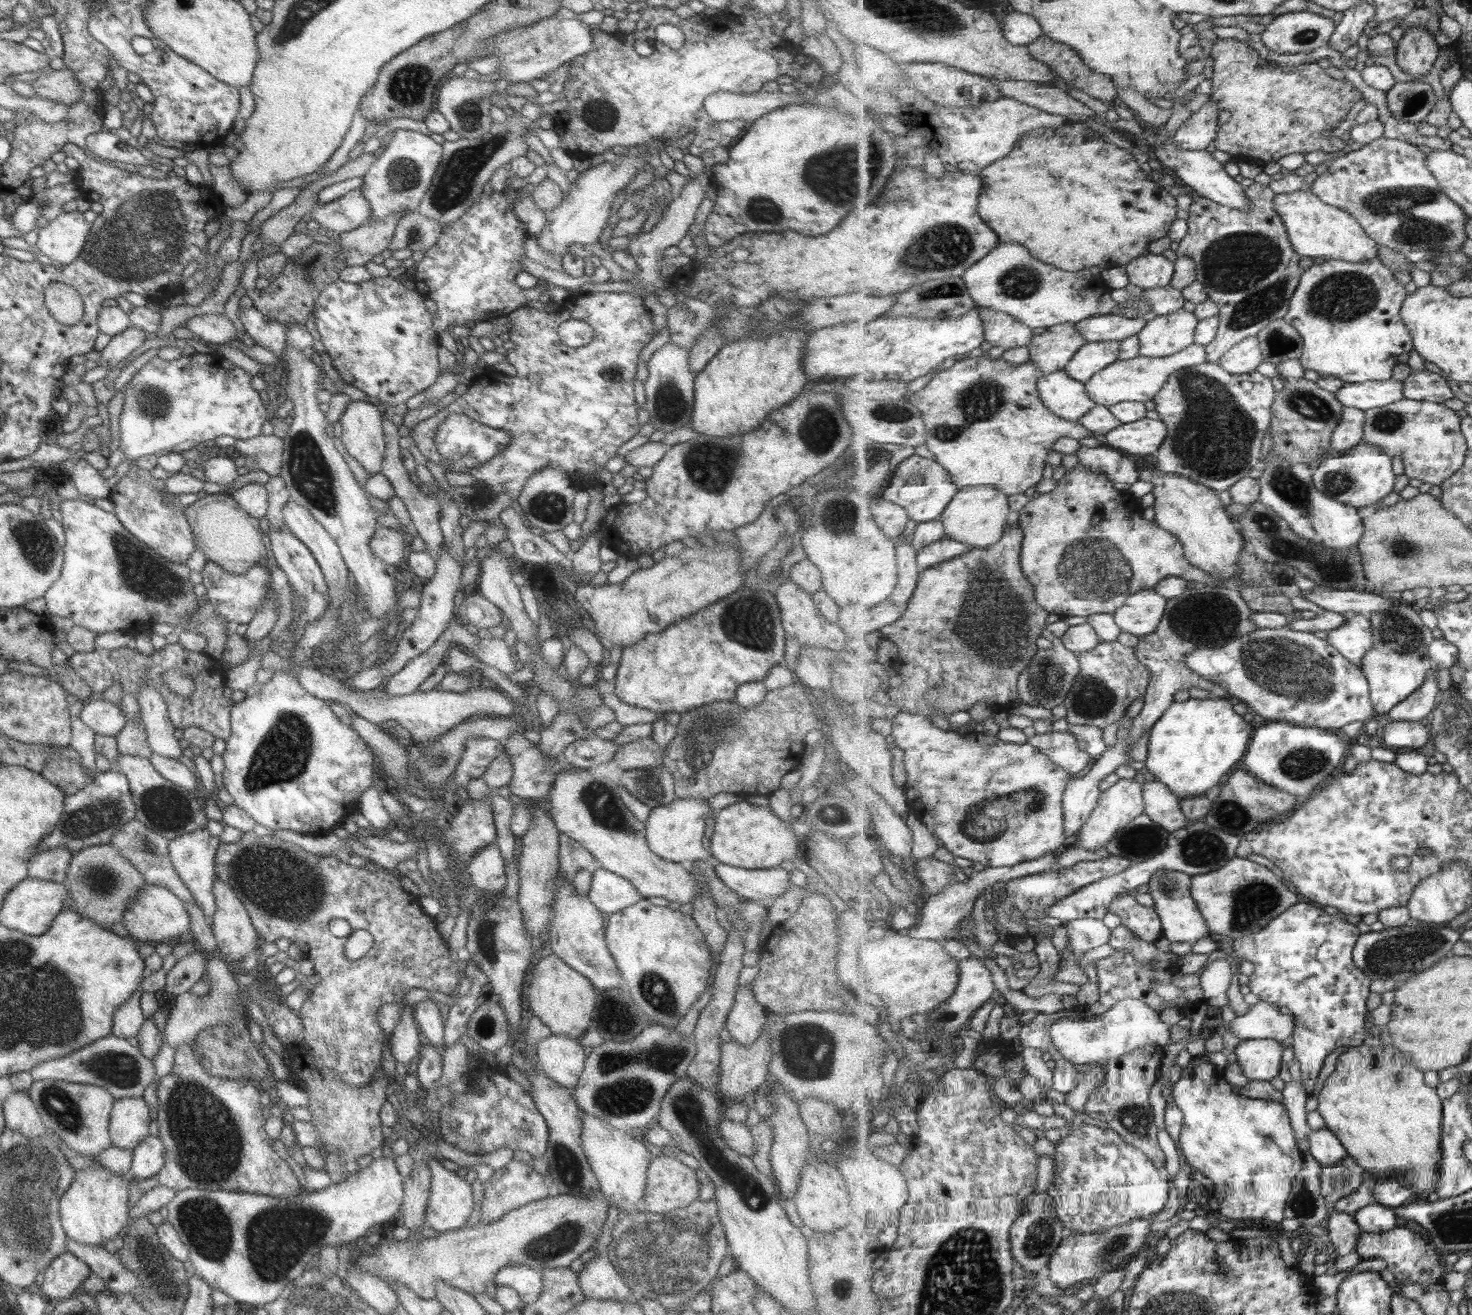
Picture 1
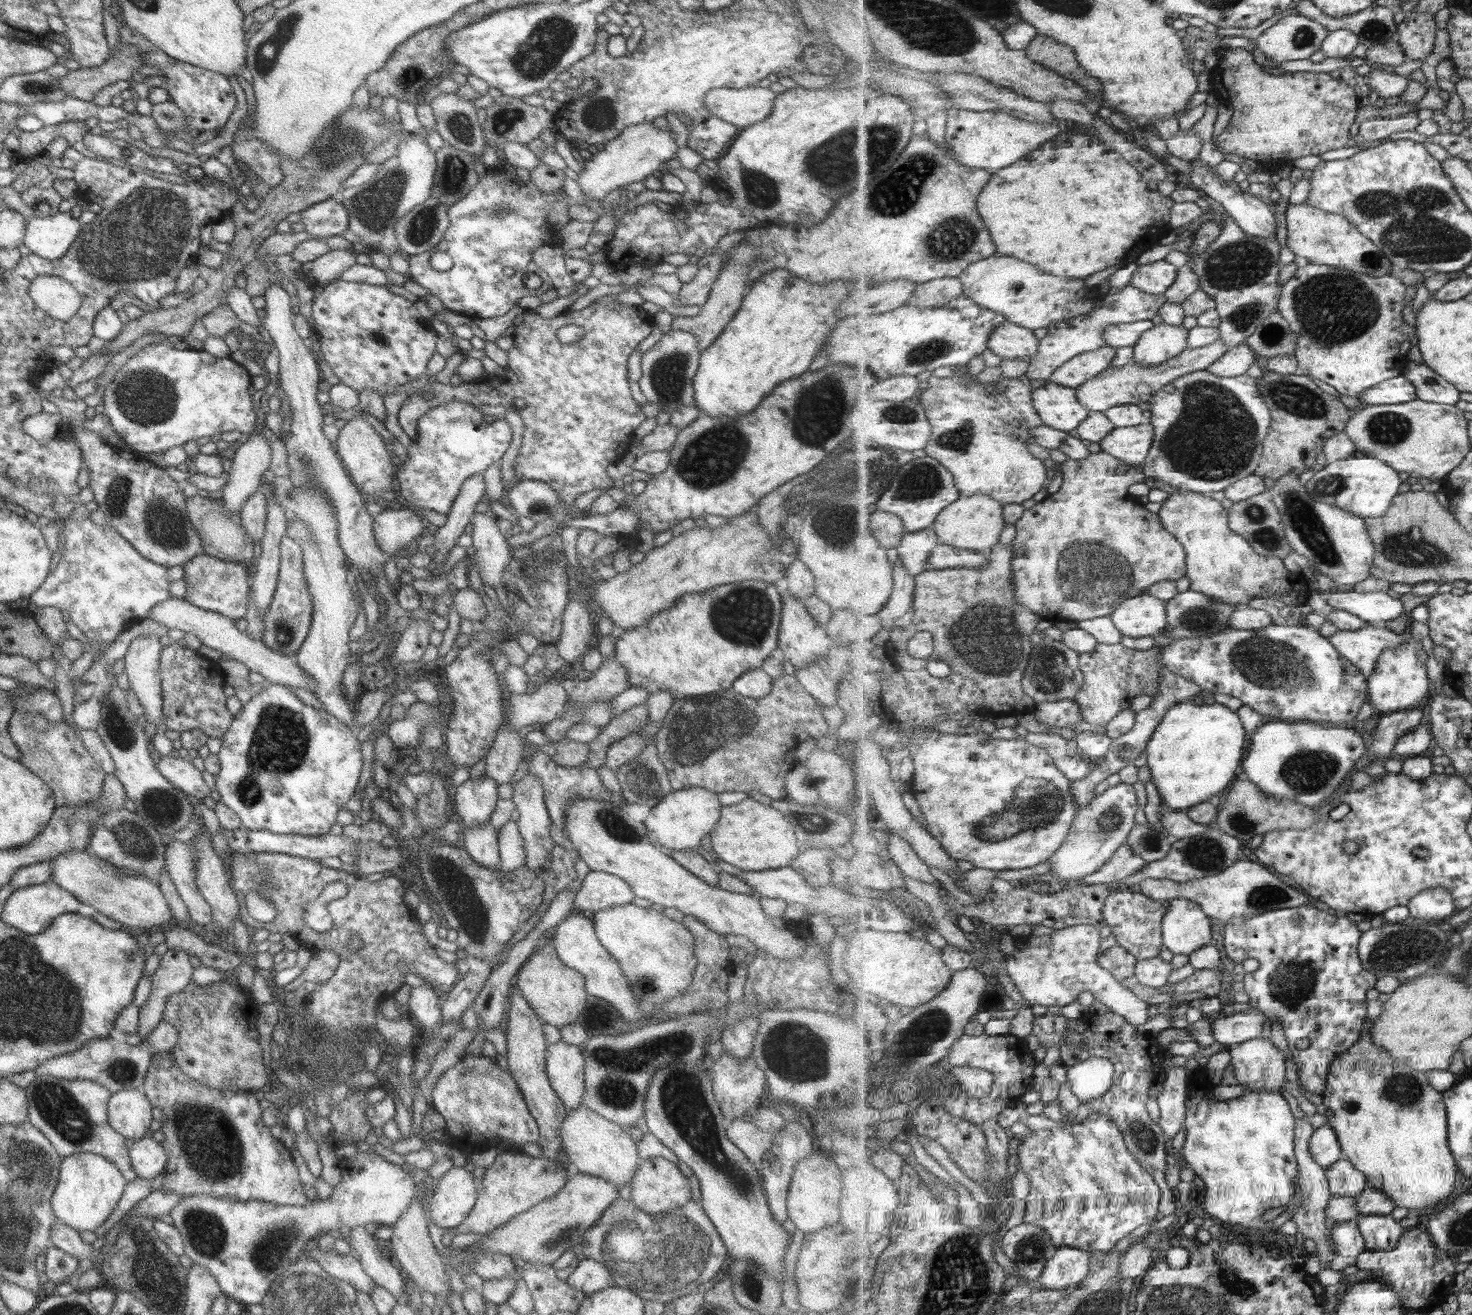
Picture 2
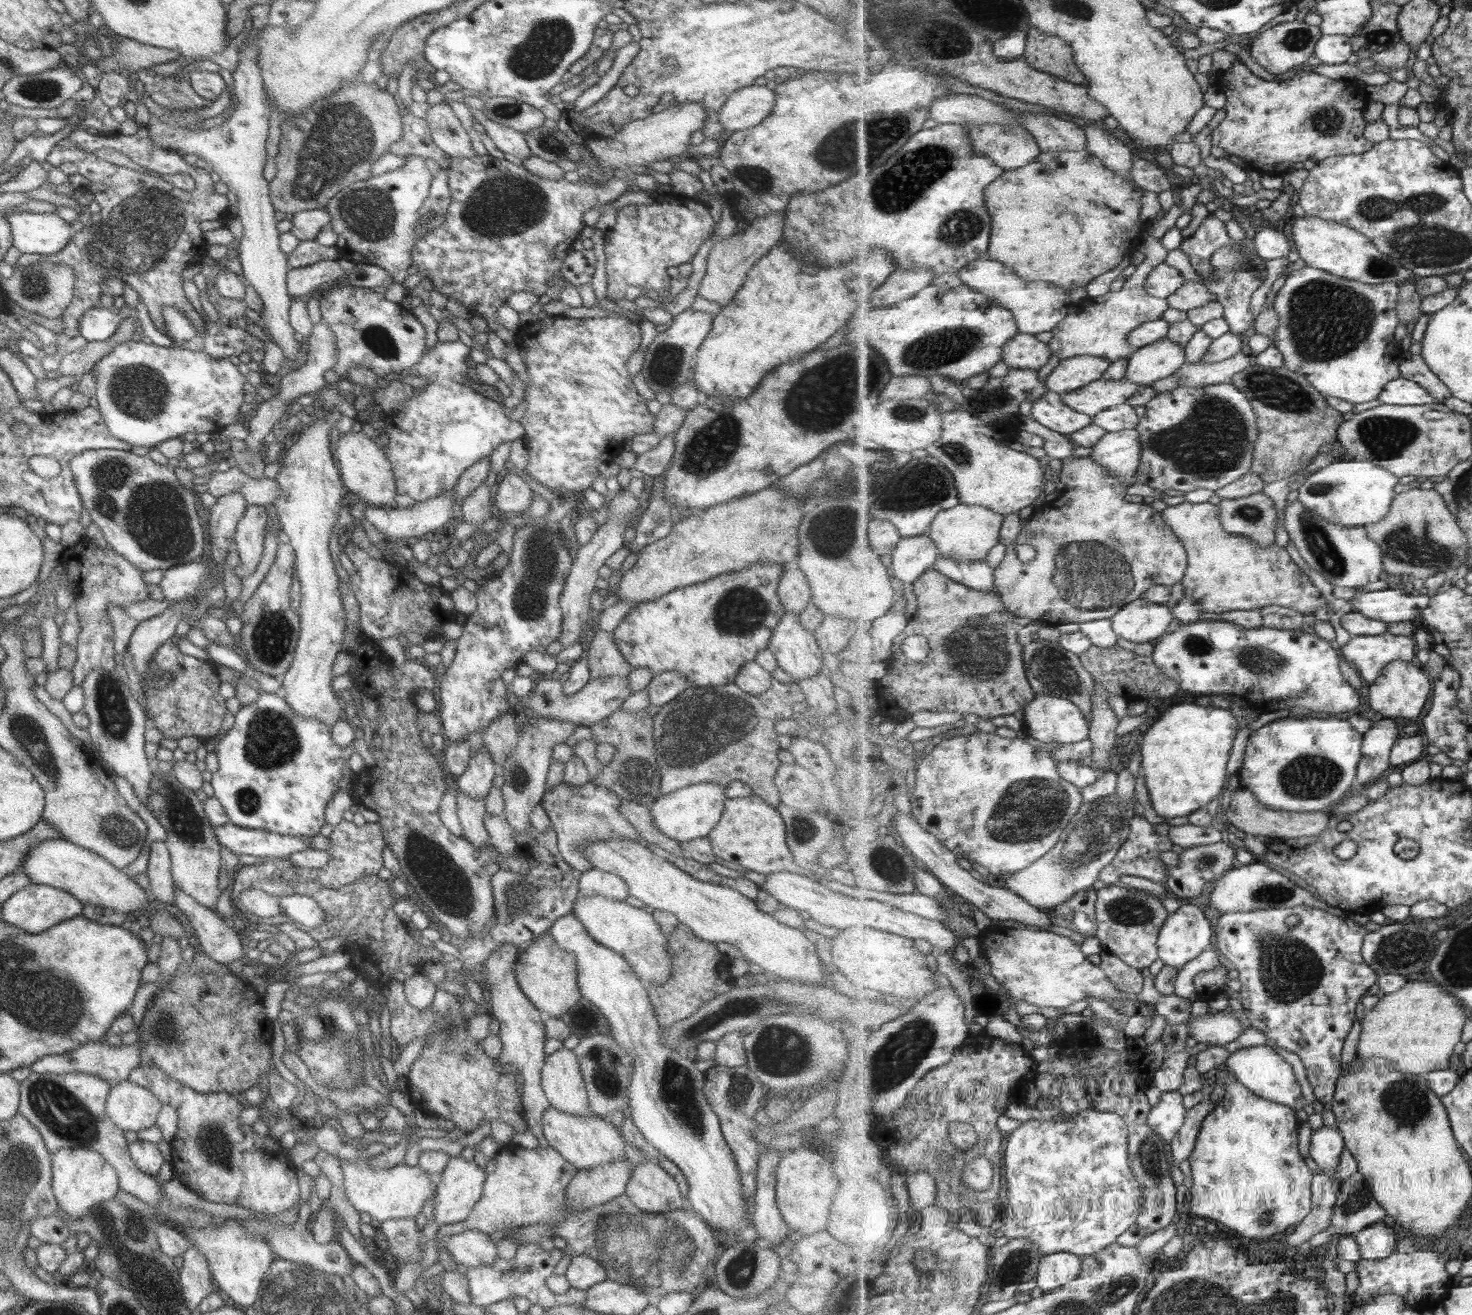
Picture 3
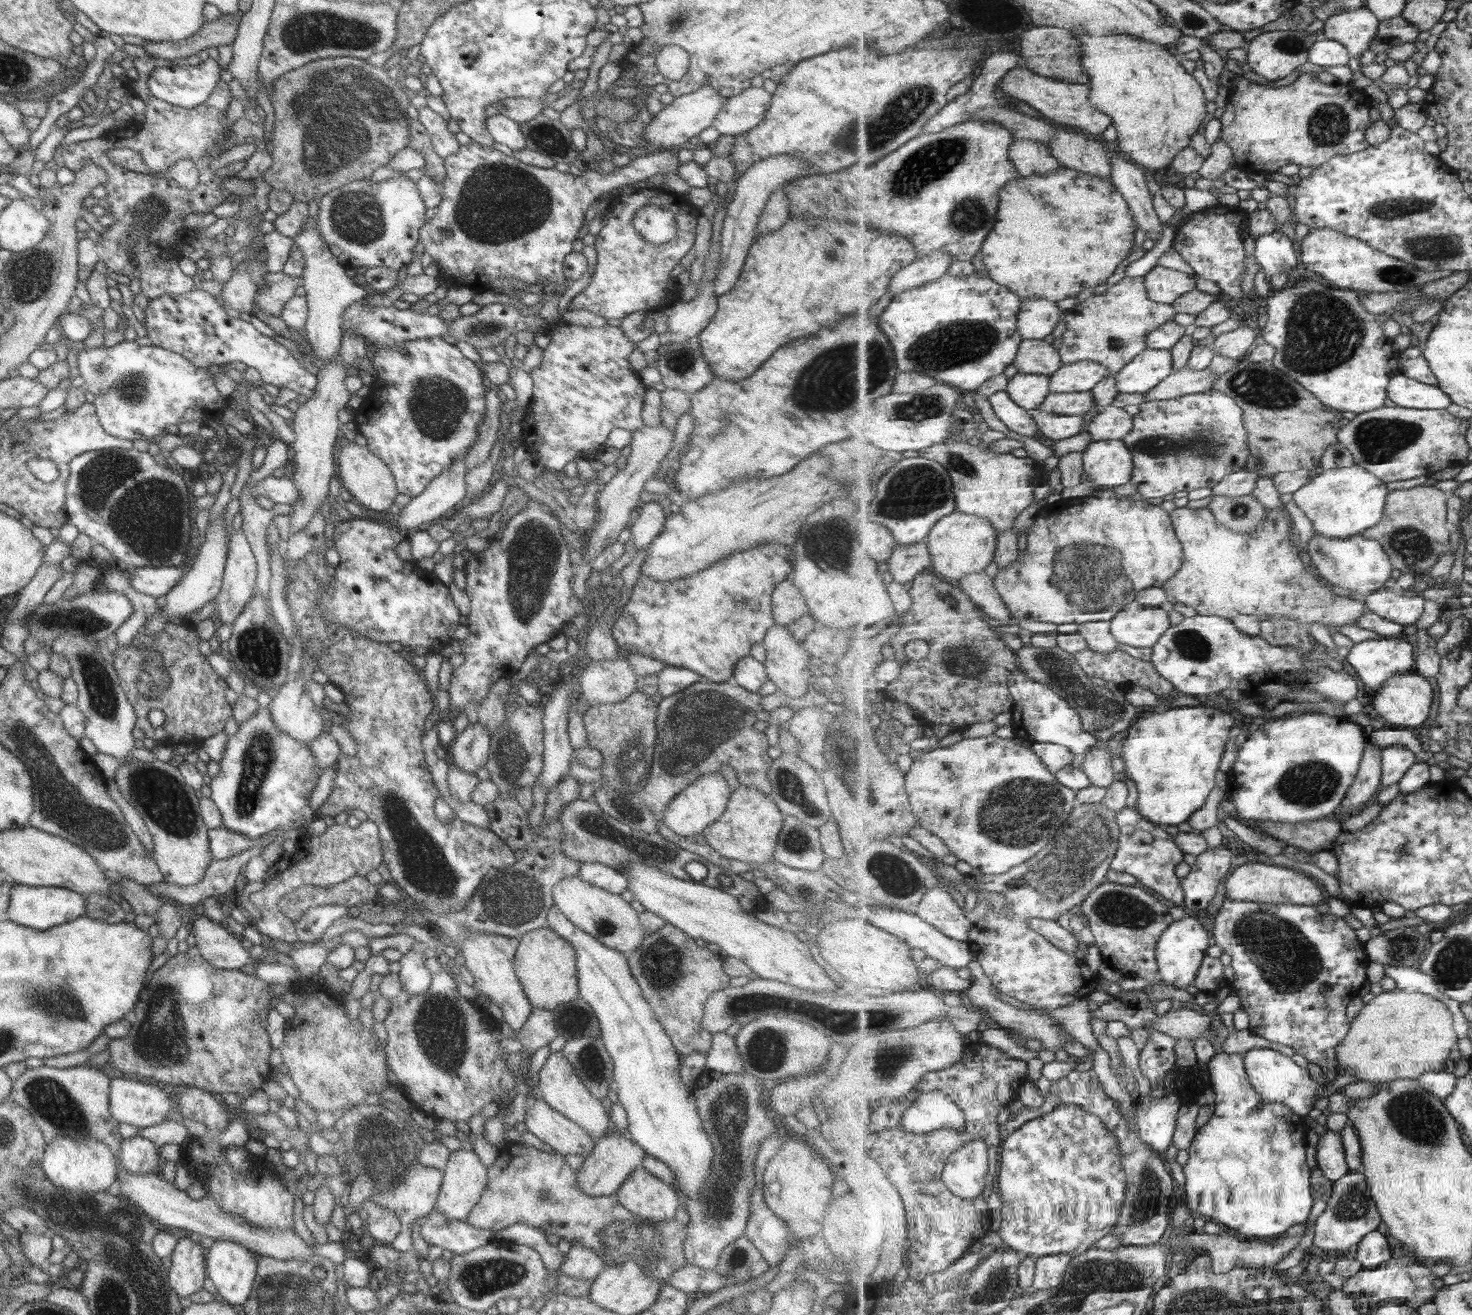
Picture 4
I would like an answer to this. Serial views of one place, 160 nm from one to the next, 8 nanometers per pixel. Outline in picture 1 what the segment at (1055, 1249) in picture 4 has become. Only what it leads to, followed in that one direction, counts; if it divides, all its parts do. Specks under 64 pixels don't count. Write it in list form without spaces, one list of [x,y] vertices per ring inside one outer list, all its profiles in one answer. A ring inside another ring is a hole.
[[[1079,1124],[1063,1130],[1060,1140],[1055,1143],[1053,1159],[1056,1163],[1053,1183],[1045,1191],[1051,1195],[1054,1211],[1069,1235],[1073,1232],[1103,1234],[1115,1226],[1125,1226],[1133,1219],[1155,1216],[1167,1206],[1171,1180],[1139,1148],[1127,1143],[1111,1128],[1103,1130],[1099,1126]]]

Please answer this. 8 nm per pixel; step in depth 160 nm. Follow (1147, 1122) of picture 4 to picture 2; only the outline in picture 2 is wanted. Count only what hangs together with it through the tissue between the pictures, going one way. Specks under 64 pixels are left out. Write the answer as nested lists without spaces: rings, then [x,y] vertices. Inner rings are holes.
[[[1167,1054],[1165,1068],[1167,1068],[1165,1092],[1162,1088],[1155,1101],[1159,1110],[1158,1126],[1172,1139],[1185,1129],[1189,1081],[1185,1068],[1174,1063],[1173,1054]]]

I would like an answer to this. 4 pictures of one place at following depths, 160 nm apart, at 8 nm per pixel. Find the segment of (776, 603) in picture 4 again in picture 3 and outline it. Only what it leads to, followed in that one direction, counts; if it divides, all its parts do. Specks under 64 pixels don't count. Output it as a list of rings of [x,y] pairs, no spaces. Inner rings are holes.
[[[797,566],[784,568],[778,580],[776,595],[784,614],[799,614],[799,611],[809,605],[810,590],[805,575]]]

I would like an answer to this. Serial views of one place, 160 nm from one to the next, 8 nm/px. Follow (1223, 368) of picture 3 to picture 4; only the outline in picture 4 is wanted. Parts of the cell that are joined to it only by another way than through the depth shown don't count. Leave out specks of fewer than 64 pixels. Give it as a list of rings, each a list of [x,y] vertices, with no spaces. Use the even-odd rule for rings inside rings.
[[[1185,367],[1174,370],[1163,382],[1145,394],[1145,401],[1174,399],[1188,394],[1201,394],[1214,388],[1218,380],[1211,368],[1205,370]]]

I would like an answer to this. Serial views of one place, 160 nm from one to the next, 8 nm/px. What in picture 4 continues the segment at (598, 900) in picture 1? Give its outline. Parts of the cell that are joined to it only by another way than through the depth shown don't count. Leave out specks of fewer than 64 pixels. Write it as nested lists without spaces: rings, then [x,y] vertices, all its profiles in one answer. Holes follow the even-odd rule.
[[[596,862],[578,863],[577,875],[583,882],[605,890],[609,894],[621,894],[628,884],[623,872]]]

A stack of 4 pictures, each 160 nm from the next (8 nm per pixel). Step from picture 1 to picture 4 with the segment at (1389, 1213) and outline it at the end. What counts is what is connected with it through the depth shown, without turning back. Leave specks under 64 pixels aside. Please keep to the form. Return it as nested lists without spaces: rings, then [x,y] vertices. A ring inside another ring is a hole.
[[[1377,1231],[1363,1236],[1356,1247],[1357,1260],[1363,1263],[1365,1269],[1380,1268],[1393,1256],[1387,1236]]]

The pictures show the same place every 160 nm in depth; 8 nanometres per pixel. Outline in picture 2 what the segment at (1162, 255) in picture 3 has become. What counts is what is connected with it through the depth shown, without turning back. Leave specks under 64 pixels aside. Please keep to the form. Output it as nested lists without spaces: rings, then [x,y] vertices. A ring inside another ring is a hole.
[[[1128,284],[1119,292],[1102,297],[1099,305],[1089,314],[1080,314],[1078,317],[1061,322],[1055,322],[1048,326],[1048,333],[1039,339],[1039,350],[1030,358],[1030,367],[1027,376],[1033,380],[1049,381],[1054,372],[1069,362],[1075,356],[1087,351],[1097,350],[1108,345],[1104,339],[1104,330],[1112,324],[1139,322],[1140,320],[1153,320],[1160,314],[1160,308],[1168,301],[1165,294],[1149,294],[1139,290],[1139,287]]]

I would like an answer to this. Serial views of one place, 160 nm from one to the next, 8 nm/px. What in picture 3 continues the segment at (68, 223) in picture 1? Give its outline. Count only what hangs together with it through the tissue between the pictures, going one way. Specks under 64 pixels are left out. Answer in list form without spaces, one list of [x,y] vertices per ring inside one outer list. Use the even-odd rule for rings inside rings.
[[[11,213],[5,218],[13,248],[21,254],[49,255],[59,252],[72,237],[70,224],[56,214]]]

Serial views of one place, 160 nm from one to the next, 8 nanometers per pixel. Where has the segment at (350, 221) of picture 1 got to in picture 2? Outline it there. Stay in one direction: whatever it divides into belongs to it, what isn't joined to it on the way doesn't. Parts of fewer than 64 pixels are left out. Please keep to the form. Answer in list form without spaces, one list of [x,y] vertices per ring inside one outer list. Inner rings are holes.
[[[333,199],[309,206],[300,213],[303,231],[314,239],[343,234],[347,229],[347,212],[341,202]]]

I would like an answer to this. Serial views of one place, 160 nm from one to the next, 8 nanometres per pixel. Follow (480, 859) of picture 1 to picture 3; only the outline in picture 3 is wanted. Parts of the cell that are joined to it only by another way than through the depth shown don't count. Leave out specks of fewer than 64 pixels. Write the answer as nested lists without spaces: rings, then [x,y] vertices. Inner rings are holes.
[[[456,790],[455,806],[458,823],[463,837],[473,848],[488,844],[488,834],[484,827],[486,812],[480,798],[469,798]]]

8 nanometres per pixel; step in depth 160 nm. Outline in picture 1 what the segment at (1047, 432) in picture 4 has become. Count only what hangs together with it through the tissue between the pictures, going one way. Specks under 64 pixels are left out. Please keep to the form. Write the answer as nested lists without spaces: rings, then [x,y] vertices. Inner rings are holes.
[[[1065,369],[1059,372],[1043,375],[1038,380],[1038,389],[1043,399],[1043,404],[1053,412],[1071,420],[1080,420],[1083,416],[1090,413],[1091,410],[1098,406],[1095,399],[1091,398],[1087,390],[1086,382],[1073,378]]]

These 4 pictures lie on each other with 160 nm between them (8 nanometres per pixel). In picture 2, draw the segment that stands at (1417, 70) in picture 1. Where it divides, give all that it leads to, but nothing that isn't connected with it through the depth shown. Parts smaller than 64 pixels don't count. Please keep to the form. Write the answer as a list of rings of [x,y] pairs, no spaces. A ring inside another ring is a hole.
[[[1411,12],[1398,25],[1396,37],[1407,58],[1423,60],[1433,54],[1438,29],[1433,16],[1434,14],[1428,12]]]

